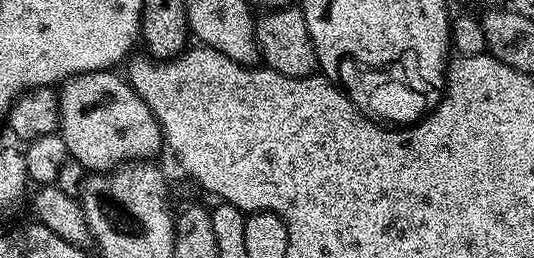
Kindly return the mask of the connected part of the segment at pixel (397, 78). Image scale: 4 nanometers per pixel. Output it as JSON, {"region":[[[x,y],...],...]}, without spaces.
{"region":[[[346,58],[339,63],[337,79],[344,92],[354,102],[355,108],[363,116],[377,123],[407,126],[416,123],[429,109],[430,103],[428,104],[426,92],[430,94],[435,92],[436,80],[432,76],[421,75],[414,67],[404,63],[408,62],[400,60],[379,68]]]}

